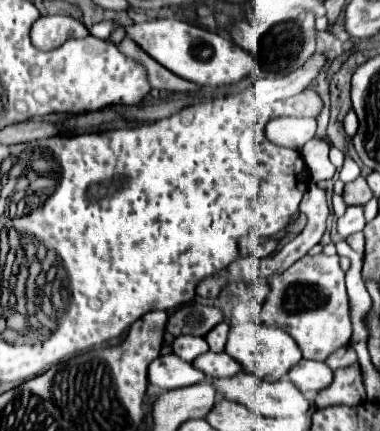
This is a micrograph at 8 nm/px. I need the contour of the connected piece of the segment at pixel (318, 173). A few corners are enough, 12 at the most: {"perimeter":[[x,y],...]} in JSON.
{"perimeter":[[313,138],[302,148],[314,183],[332,179],[330,163],[323,139]]}

